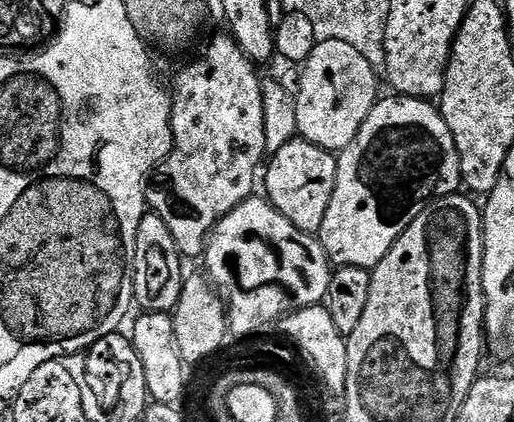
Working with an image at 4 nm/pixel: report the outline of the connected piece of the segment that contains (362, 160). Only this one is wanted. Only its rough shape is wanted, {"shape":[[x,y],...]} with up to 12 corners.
{"shape":[[379,98],[337,156],[322,247],[373,269],[463,186],[433,102]]}

